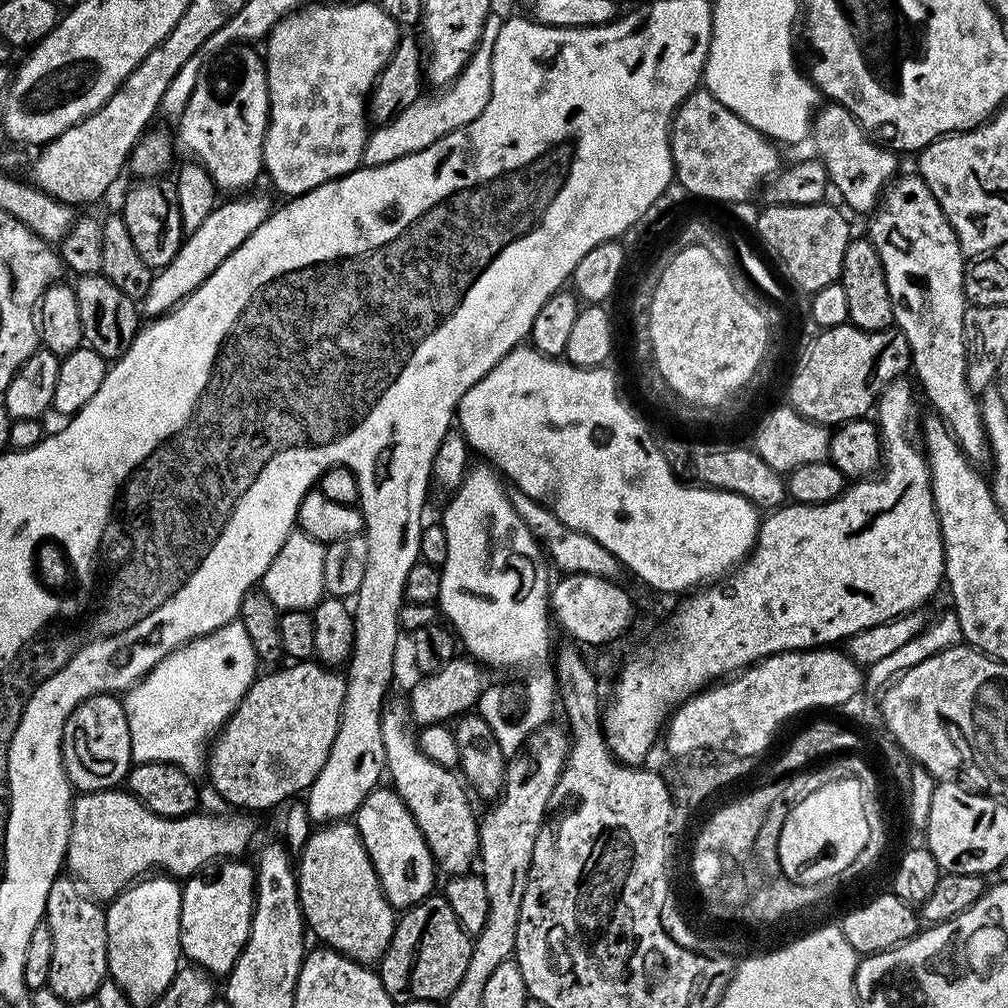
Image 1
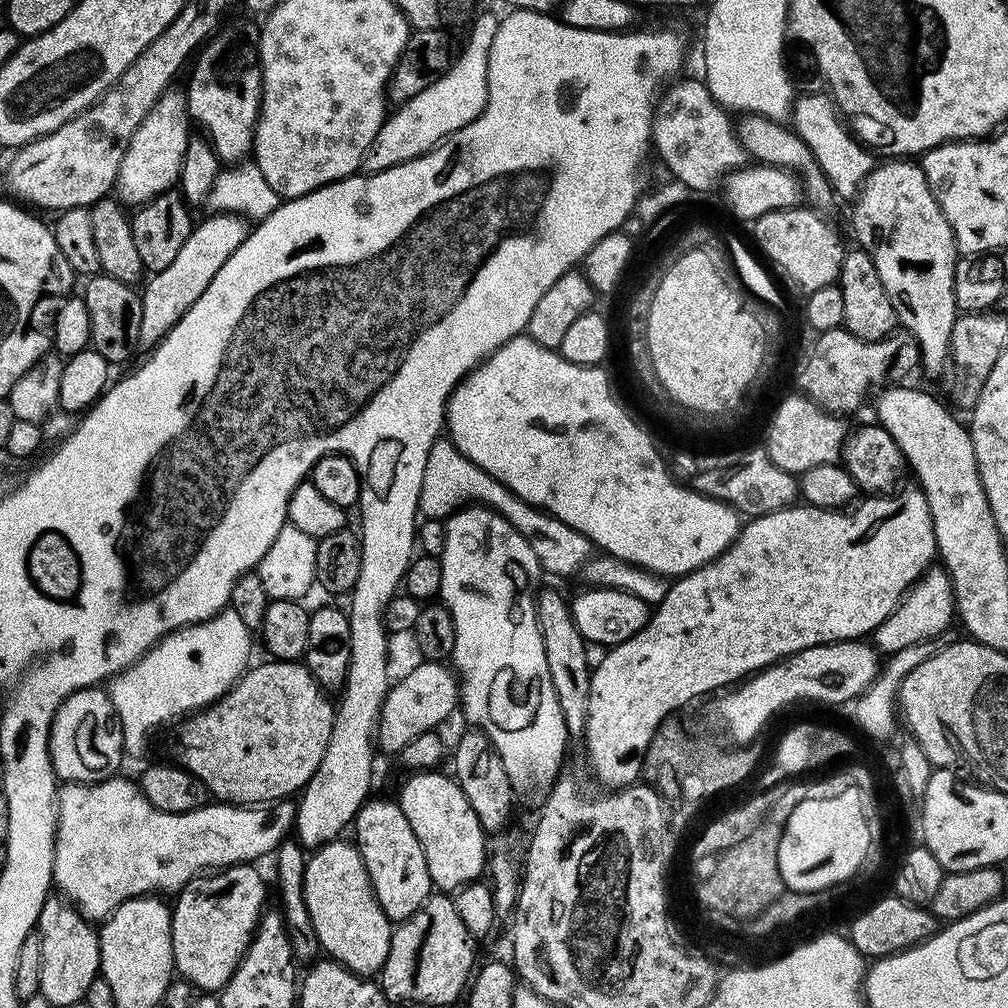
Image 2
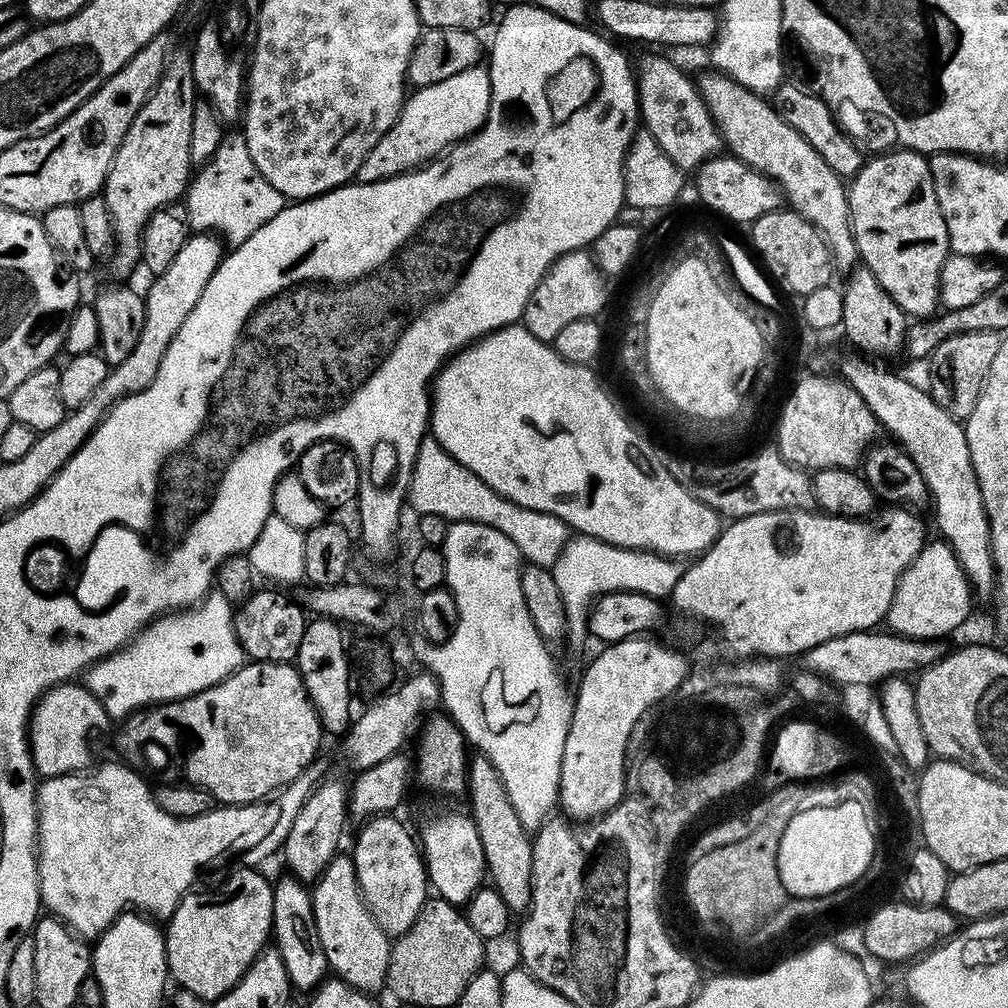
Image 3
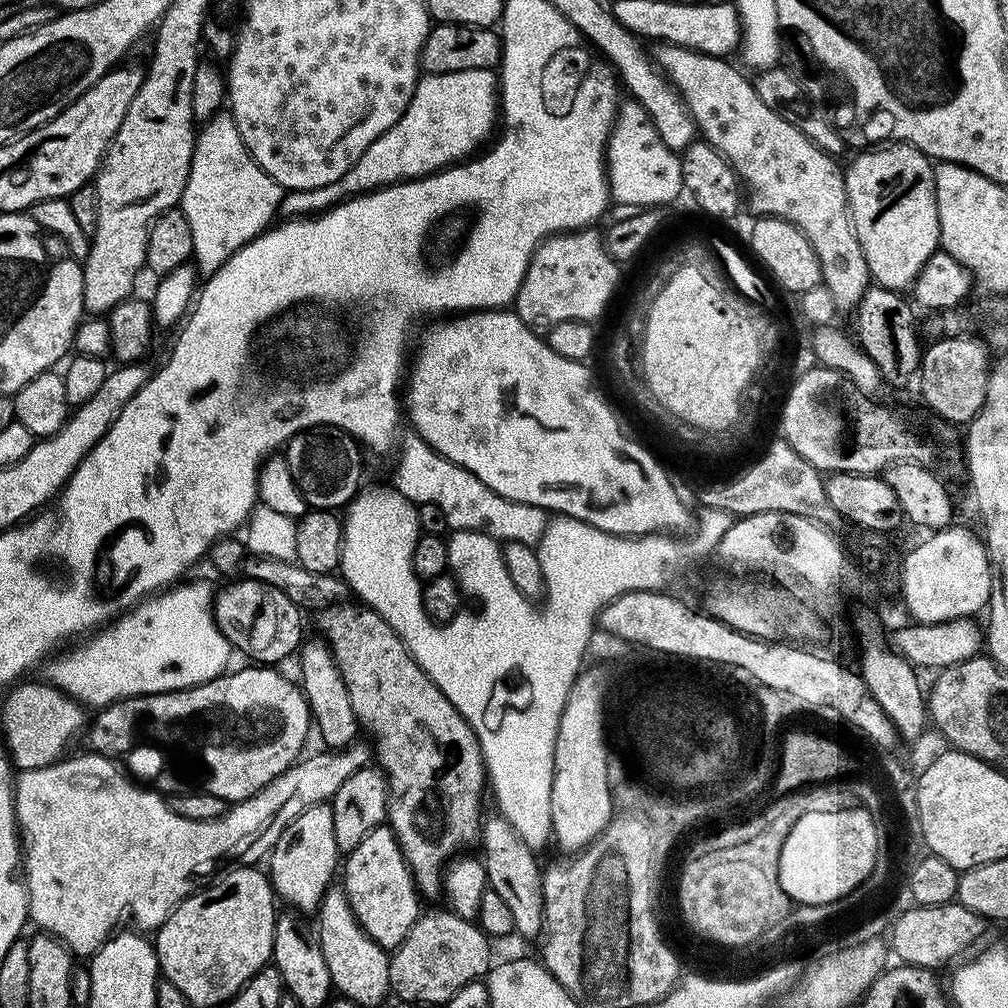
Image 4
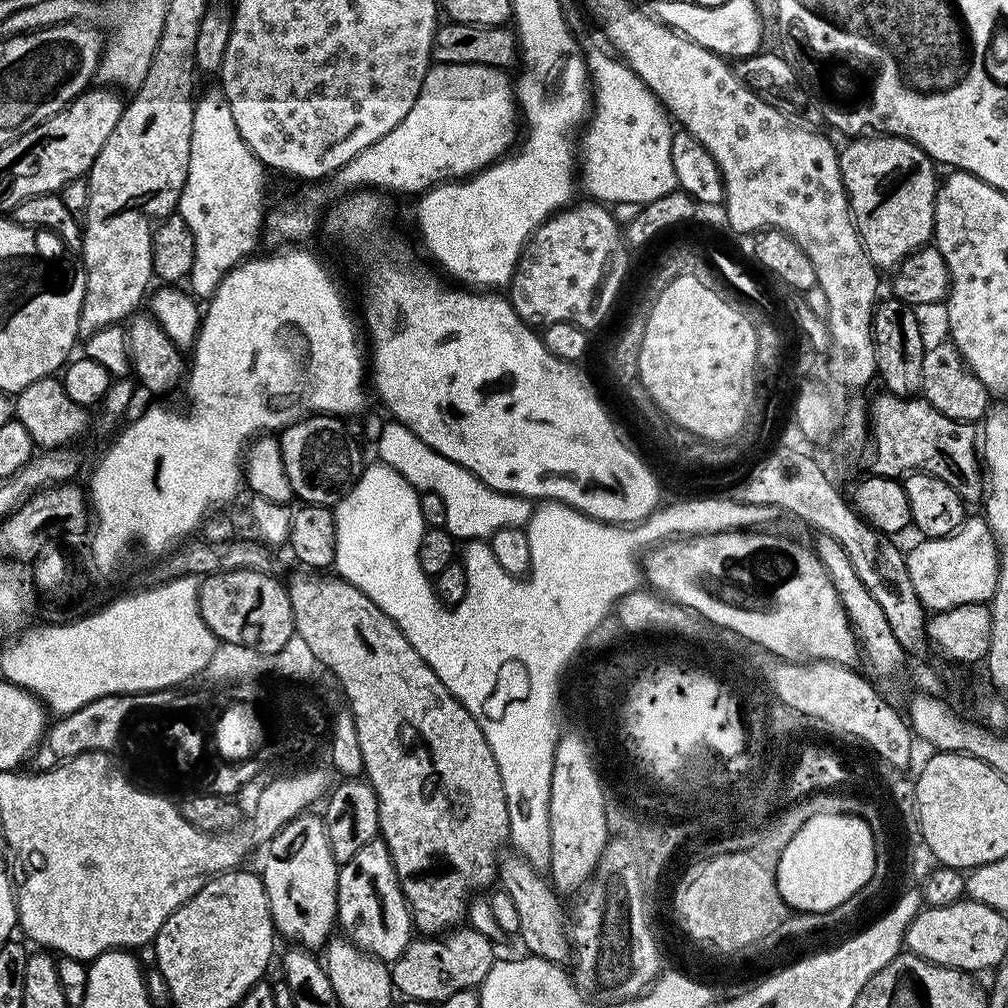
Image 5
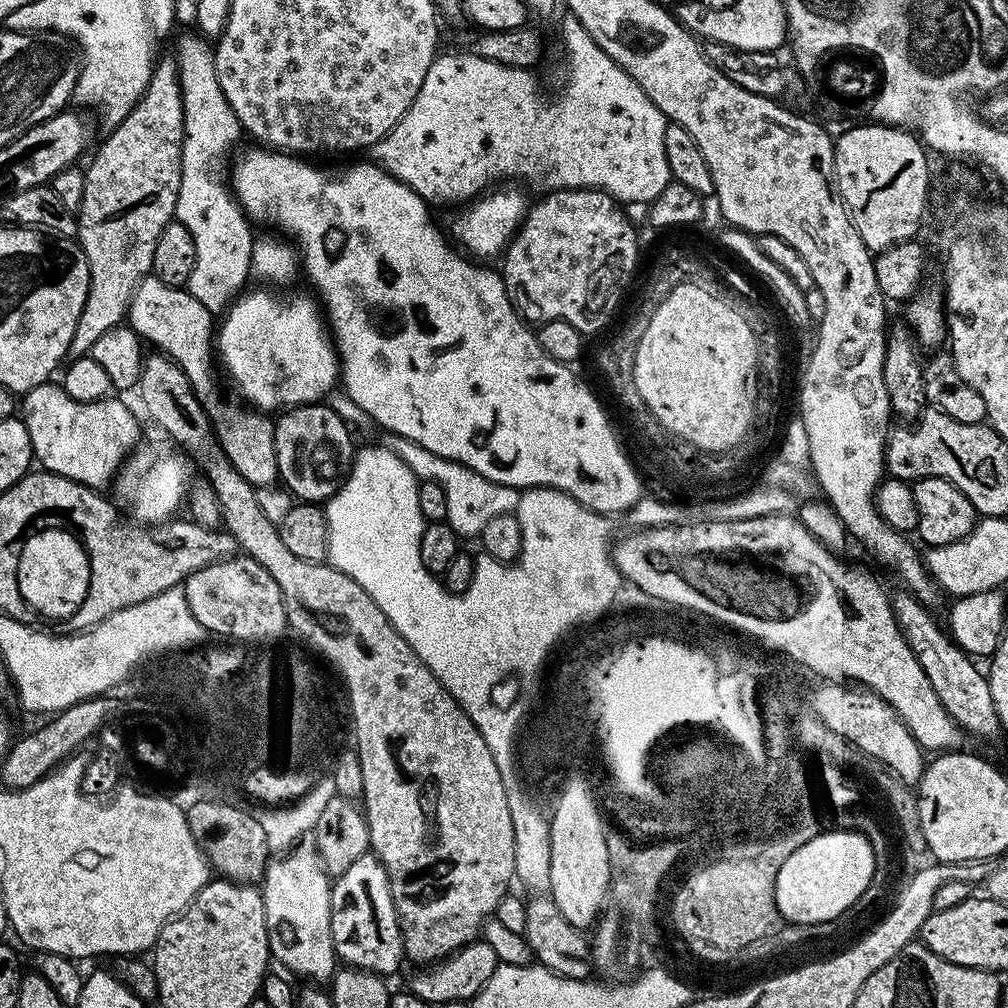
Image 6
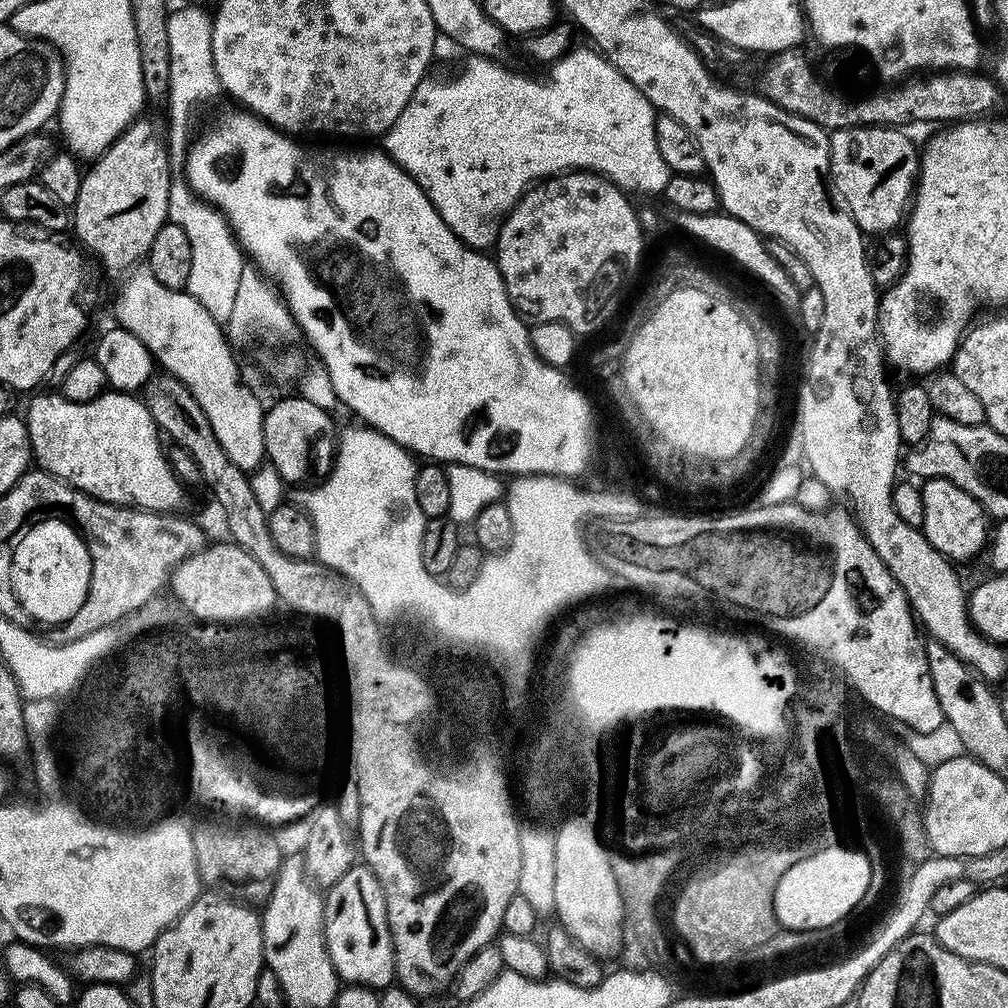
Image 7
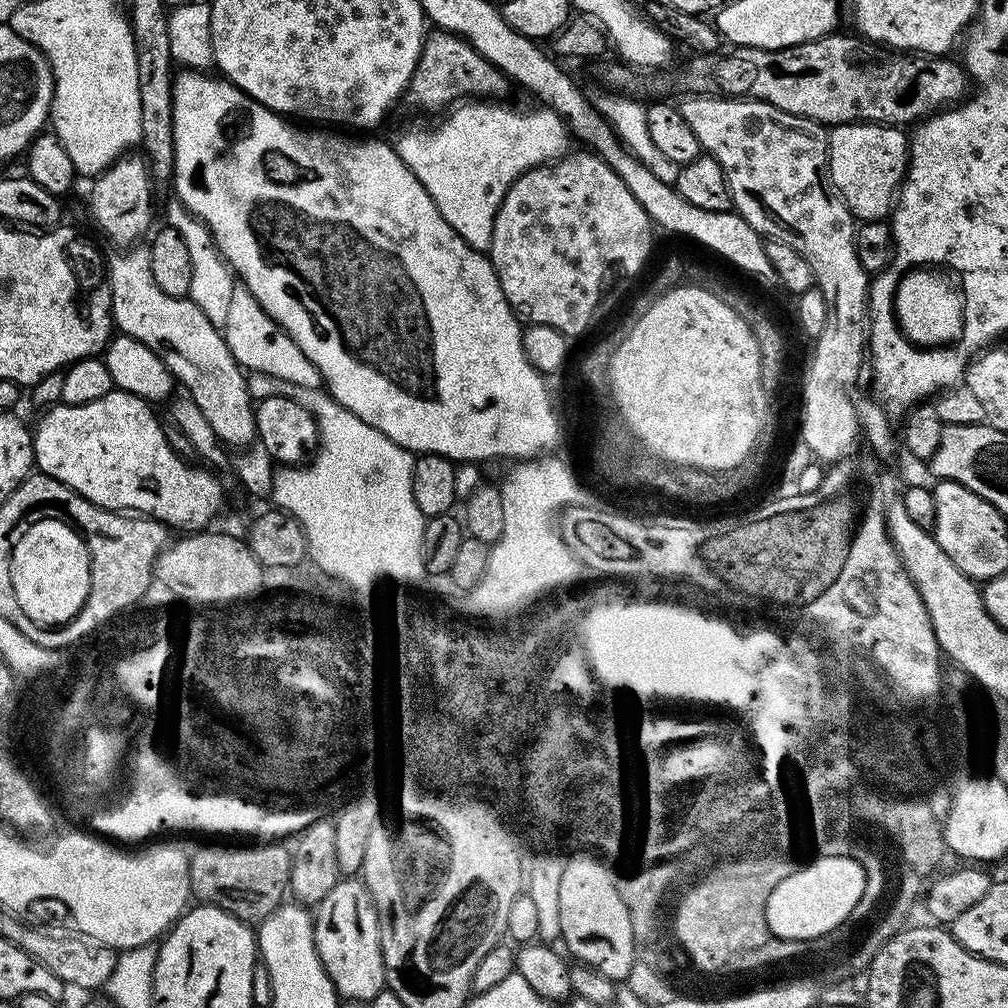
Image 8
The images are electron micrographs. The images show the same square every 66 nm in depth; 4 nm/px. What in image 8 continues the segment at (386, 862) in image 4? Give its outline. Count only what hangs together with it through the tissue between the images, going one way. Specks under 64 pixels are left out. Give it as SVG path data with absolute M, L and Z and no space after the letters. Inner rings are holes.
M341 878L334 886L334 890L330 890L330 894L326 894L326 898L322 898L322 902L315 905L312 929L314 930L318 958L326 970L330 982L336 988L337 997L344 1000L370 1002L378 993L385 991L384 959L382 958L378 914L363 879Z

